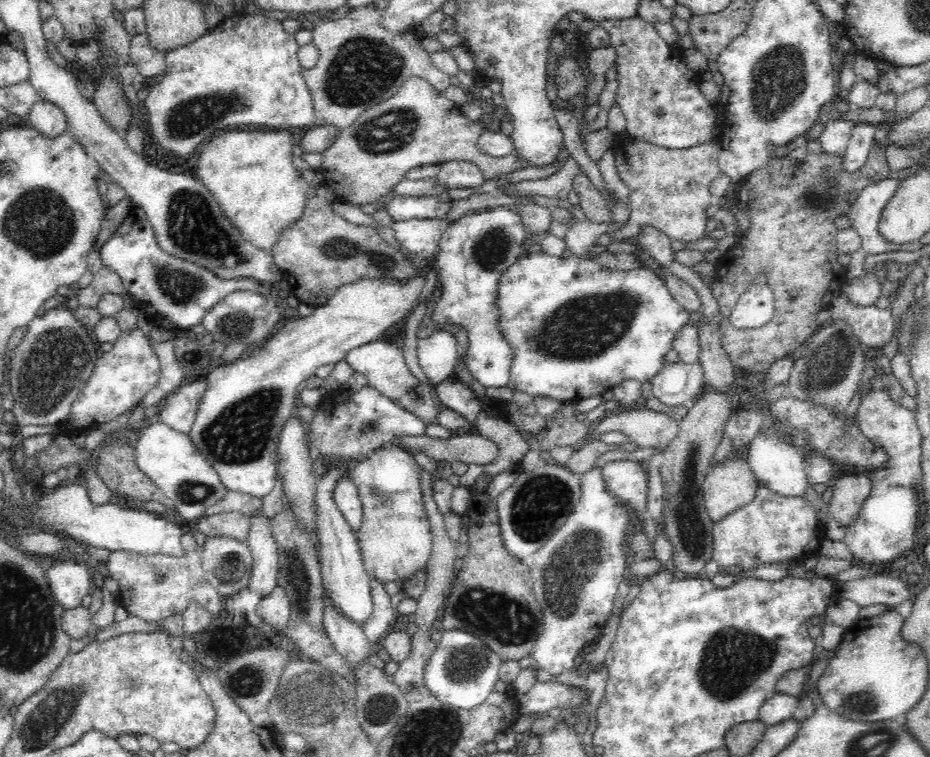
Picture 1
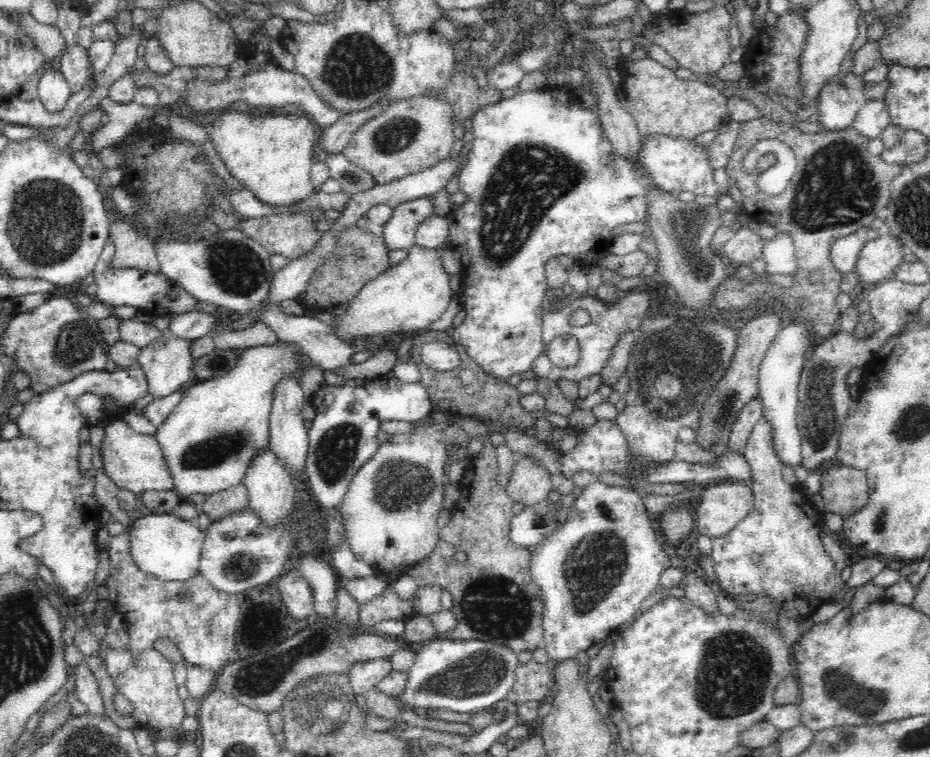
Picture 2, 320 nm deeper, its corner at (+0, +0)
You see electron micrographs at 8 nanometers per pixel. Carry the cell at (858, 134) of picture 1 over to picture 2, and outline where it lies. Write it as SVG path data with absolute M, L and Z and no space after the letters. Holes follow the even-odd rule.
M867 100L858 111L852 127L869 139L881 138L884 130L892 124L890 111L886 110L884 100Z

